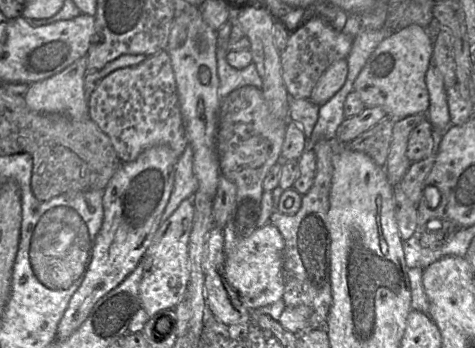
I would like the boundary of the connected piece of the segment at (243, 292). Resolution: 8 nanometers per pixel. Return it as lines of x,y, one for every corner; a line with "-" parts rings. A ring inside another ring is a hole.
269,222
227,251
225,278
249,310
257,310
283,298
283,250
284,239
278,228

